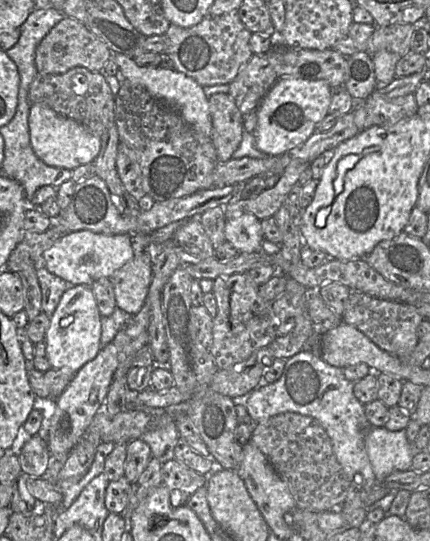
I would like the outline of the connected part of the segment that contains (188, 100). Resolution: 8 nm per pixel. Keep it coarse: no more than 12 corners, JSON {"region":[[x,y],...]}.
{"region":[[115,51],[110,60],[128,81],[176,108],[211,138],[203,86],[174,69],[140,67]]}

